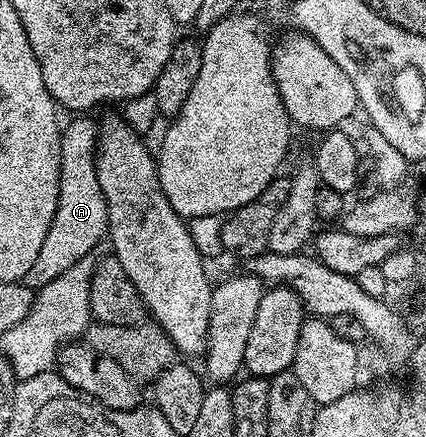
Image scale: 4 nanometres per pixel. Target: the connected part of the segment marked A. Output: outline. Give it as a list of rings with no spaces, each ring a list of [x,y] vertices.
[[[72,117],[73,120],[65,122],[61,129],[59,202],[35,265],[25,275],[24,283],[32,288],[40,288],[71,268],[83,256],[94,251],[108,233],[106,199],[103,198],[96,170],[99,126],[95,120],[93,122],[89,118],[91,117]]]

